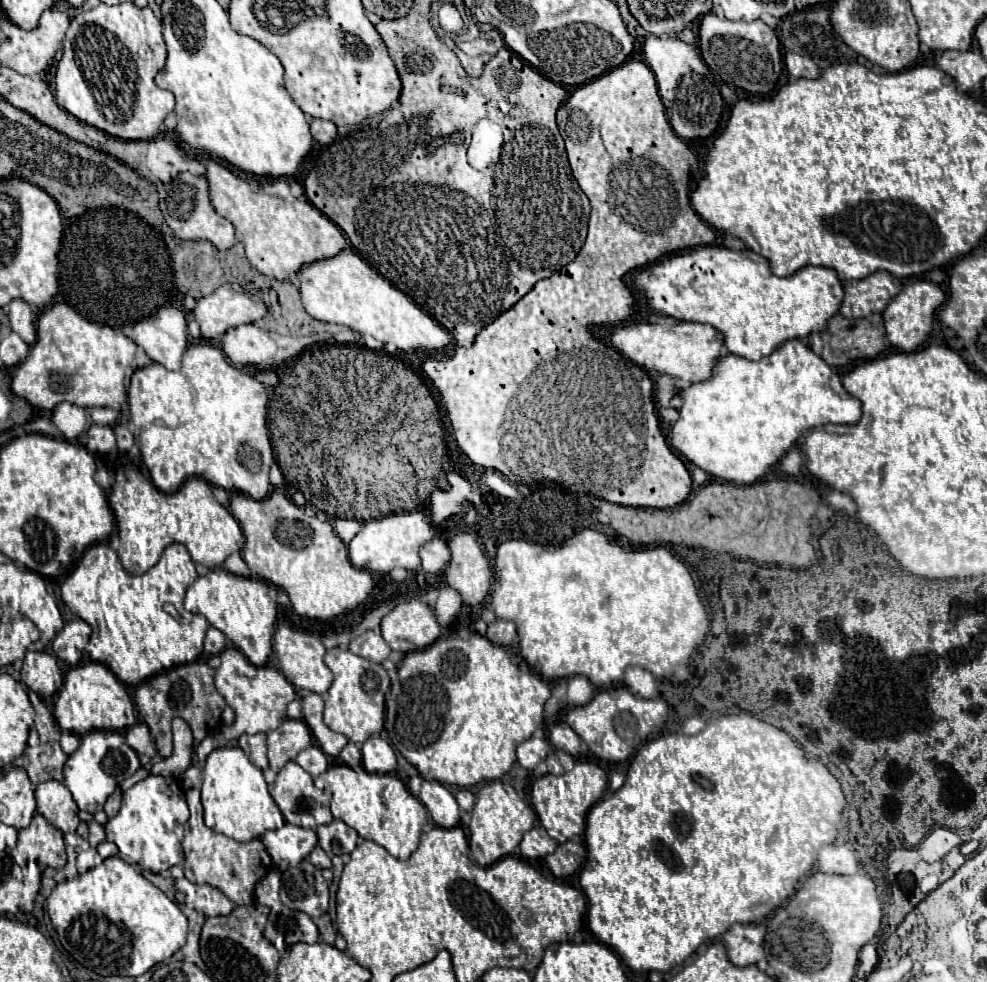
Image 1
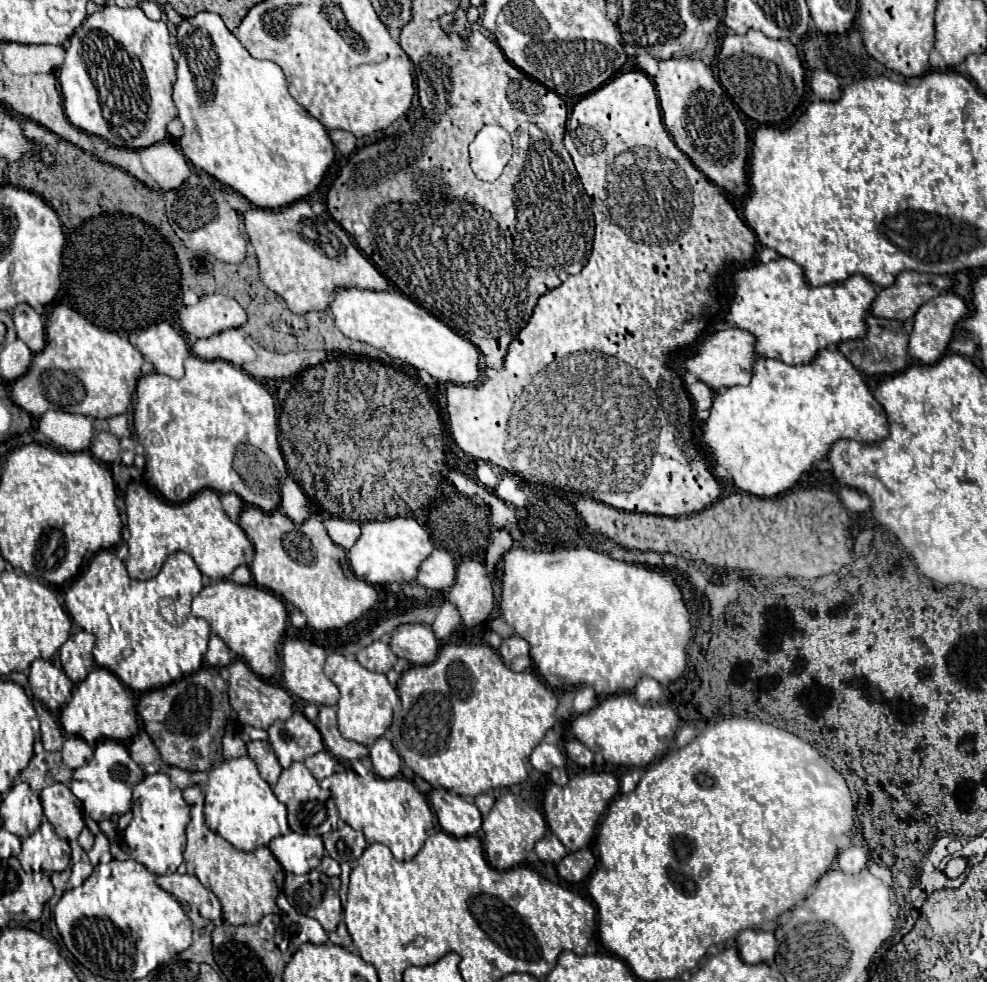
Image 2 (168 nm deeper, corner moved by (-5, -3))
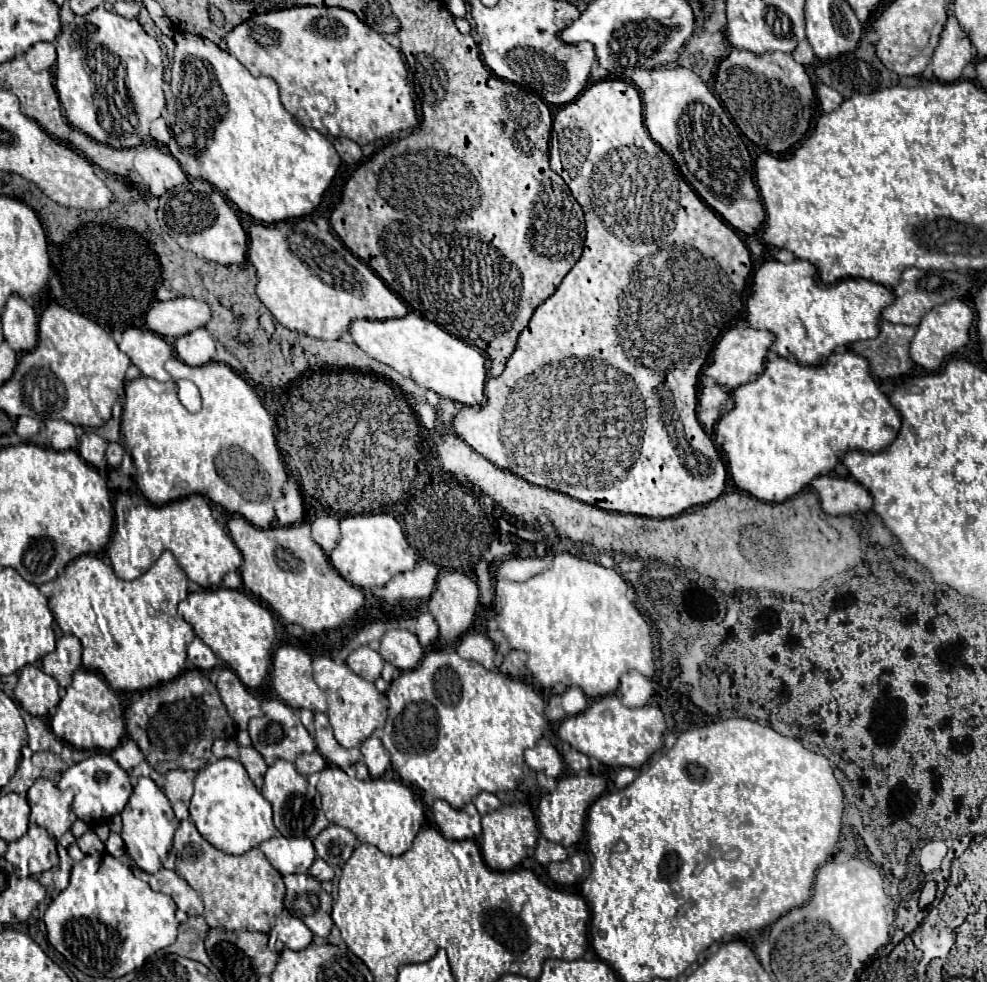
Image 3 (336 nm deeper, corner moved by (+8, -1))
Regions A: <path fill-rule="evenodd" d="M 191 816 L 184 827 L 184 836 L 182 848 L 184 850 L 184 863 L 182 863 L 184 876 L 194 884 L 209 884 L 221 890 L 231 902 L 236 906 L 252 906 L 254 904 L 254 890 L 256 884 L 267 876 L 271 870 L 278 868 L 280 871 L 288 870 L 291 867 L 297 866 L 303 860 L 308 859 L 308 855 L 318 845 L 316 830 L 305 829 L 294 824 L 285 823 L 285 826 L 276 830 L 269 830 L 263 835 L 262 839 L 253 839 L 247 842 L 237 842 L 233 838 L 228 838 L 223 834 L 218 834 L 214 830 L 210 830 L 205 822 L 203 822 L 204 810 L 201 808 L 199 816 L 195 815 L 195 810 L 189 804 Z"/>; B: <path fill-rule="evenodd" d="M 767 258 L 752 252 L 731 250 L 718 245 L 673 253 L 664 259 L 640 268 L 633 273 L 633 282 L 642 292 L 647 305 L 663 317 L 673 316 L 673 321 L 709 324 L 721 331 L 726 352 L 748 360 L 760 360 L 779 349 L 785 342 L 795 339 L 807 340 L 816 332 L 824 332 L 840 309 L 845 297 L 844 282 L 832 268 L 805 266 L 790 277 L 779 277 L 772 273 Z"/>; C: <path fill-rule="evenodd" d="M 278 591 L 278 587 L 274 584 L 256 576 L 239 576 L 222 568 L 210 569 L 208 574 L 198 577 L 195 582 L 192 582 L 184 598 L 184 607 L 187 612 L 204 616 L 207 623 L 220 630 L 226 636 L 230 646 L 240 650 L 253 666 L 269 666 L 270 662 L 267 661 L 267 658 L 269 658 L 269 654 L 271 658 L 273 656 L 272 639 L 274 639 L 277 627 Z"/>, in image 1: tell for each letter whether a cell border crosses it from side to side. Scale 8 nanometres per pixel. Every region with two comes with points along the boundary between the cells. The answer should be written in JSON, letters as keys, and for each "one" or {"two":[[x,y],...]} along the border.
{"A":{"two":[[262,839],[262,844],[275,867]]},"B":"one","C":"one"}

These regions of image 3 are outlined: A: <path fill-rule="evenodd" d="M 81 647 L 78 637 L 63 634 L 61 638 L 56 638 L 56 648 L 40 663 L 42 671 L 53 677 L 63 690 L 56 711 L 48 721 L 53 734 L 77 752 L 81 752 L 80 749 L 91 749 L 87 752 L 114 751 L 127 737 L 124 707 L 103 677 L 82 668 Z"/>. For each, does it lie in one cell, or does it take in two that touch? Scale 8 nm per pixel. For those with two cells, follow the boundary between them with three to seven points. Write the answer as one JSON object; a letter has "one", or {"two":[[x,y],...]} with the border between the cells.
{"A":{"two":[[82,668],[79,668],[71,676],[70,683],[62,689]]}}

